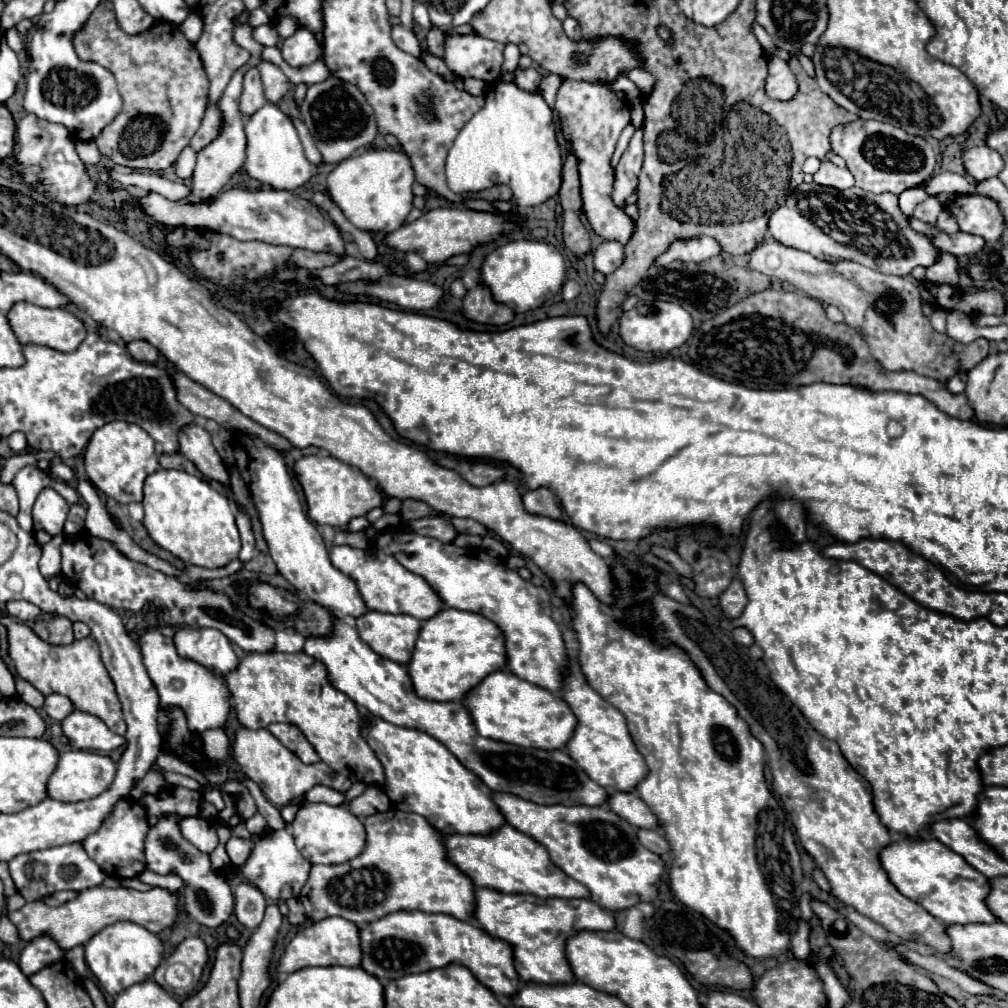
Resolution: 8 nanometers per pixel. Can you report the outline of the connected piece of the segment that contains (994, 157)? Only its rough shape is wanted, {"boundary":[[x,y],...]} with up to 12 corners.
{"boundary":[[976,146],[962,156],[966,172],[978,182],[998,176],[1000,154]]}

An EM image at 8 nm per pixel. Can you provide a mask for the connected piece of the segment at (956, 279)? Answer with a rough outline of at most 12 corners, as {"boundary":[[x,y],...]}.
{"boundary":[[942,252],[926,282],[960,288],[956,256]]}

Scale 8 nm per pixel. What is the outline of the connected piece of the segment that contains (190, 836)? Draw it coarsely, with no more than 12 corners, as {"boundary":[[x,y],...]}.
{"boundary":[[184,818],[184,838],[198,850],[210,854],[218,846],[210,820]]}

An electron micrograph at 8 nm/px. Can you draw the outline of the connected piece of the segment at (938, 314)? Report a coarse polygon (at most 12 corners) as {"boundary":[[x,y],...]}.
{"boundary":[[936,308],[930,316],[932,328],[936,332],[946,330],[944,308]]}

